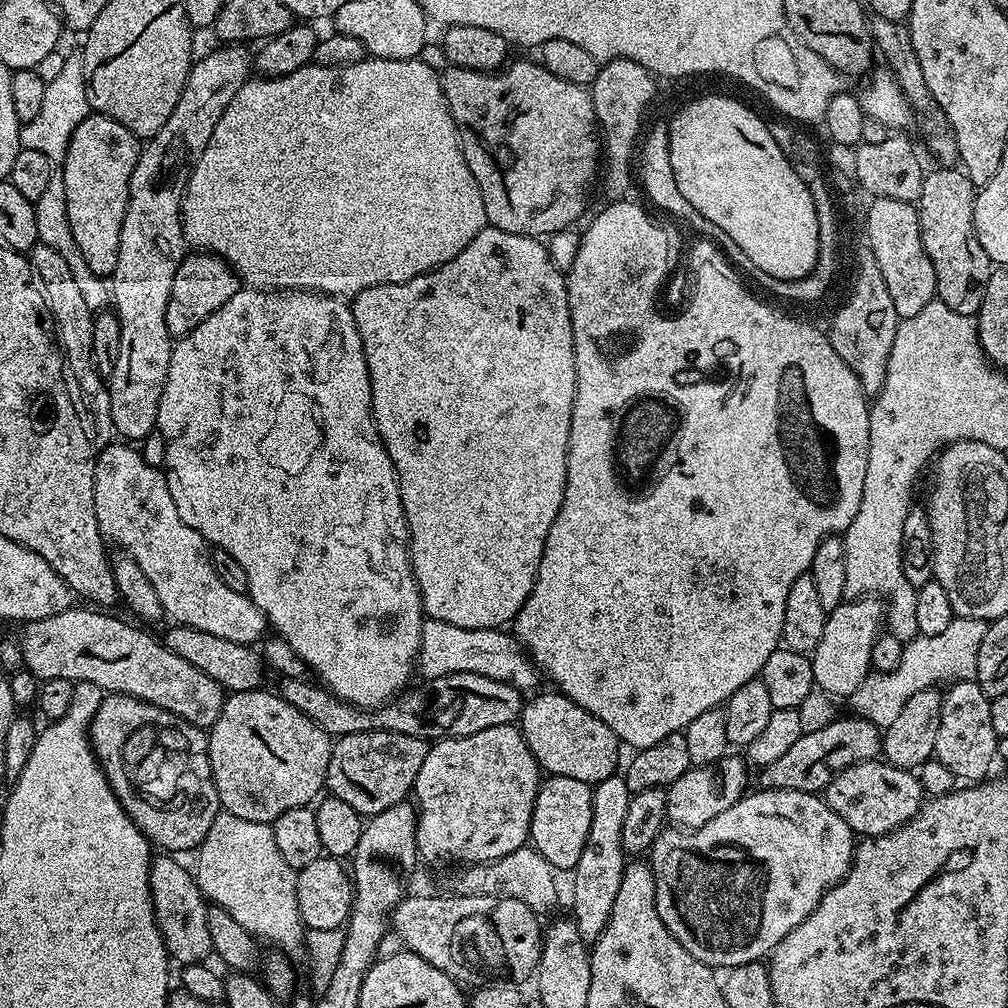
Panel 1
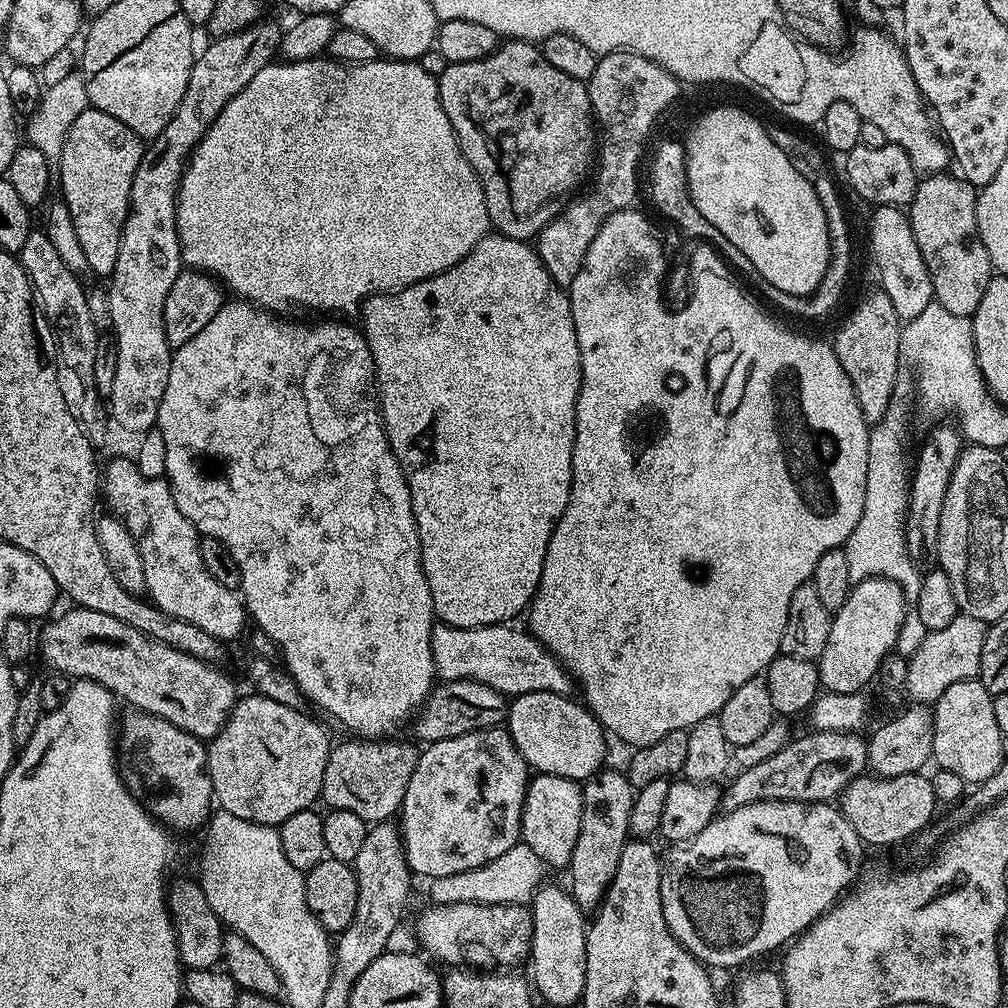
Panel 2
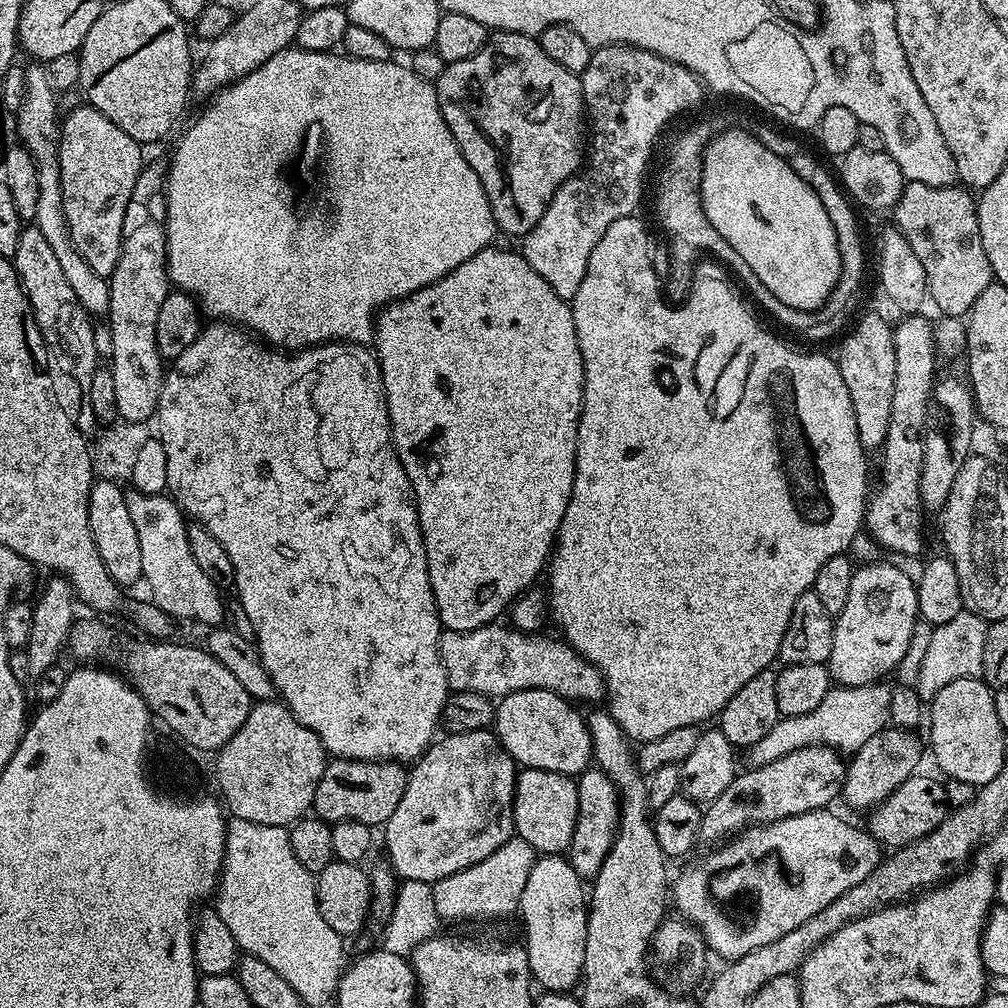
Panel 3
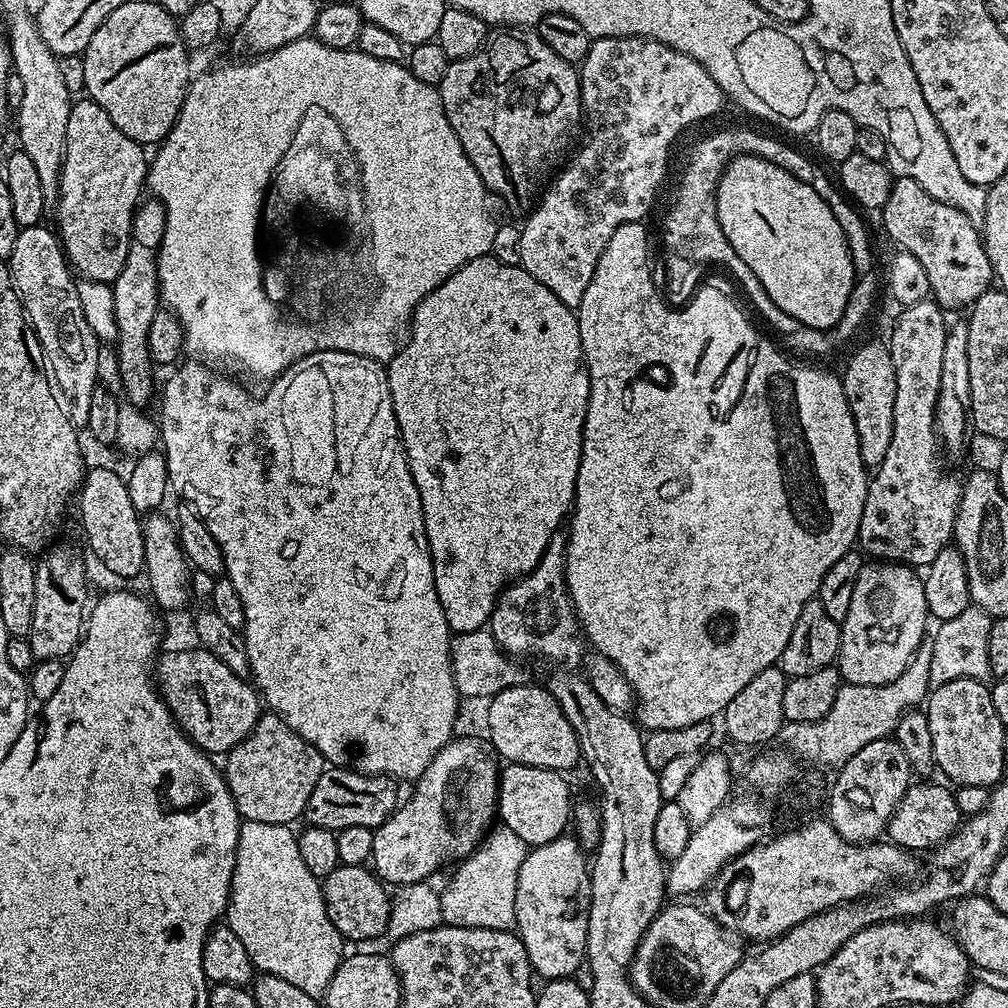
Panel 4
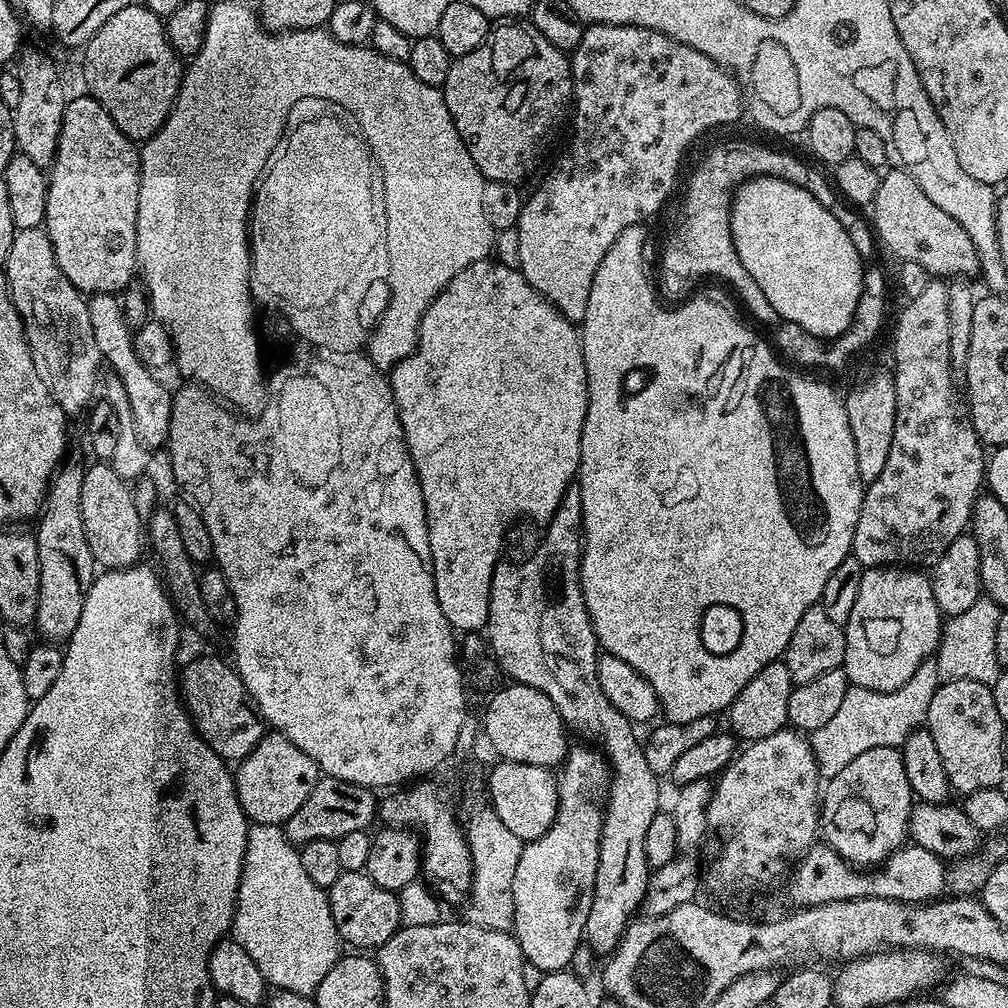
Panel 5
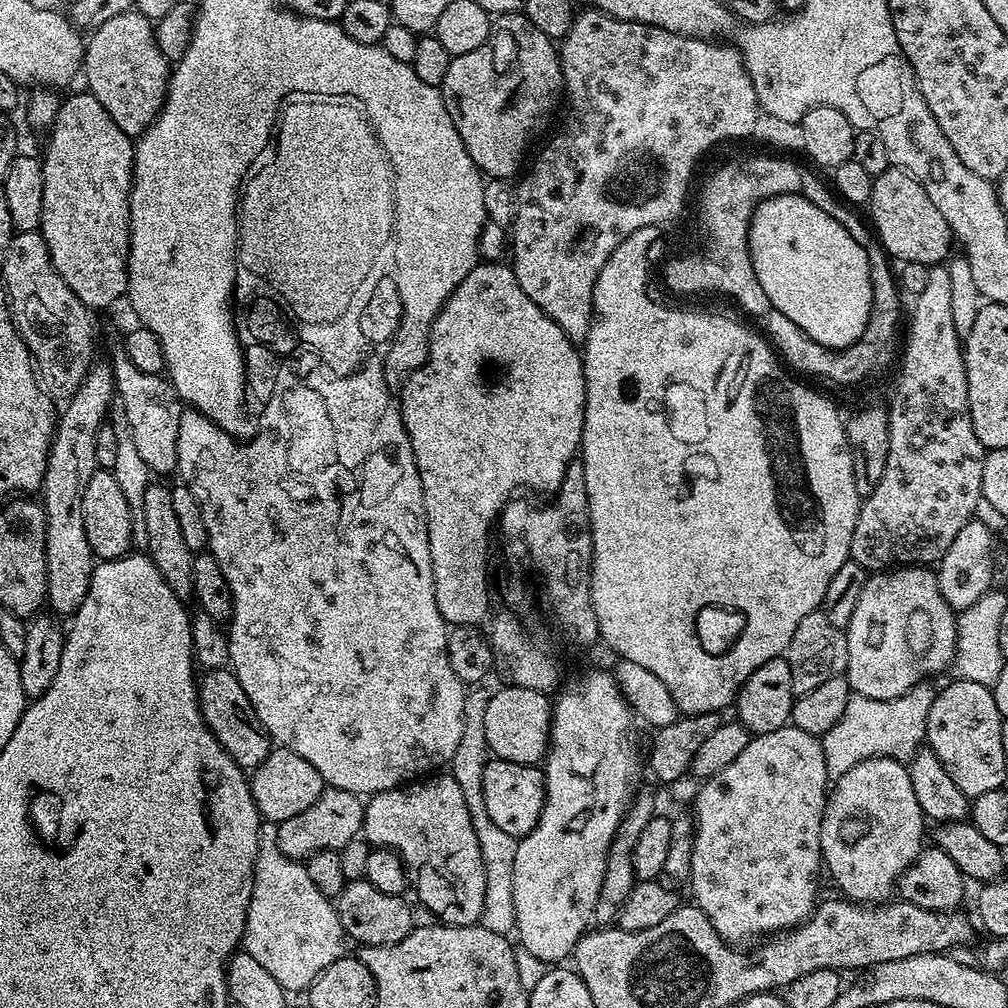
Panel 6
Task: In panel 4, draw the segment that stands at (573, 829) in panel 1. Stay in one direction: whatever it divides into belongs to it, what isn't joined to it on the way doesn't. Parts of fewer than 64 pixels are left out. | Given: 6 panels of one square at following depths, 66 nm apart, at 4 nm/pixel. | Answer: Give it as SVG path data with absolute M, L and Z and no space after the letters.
M505 763L498 772L496 807L503 827L514 830L529 846L549 844L569 831L574 816L574 799L565 777L549 768Z

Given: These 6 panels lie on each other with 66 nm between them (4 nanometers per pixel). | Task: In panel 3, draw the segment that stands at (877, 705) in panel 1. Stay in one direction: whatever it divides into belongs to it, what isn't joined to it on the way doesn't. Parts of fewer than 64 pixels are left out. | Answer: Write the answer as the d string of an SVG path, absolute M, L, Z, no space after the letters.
M967 610L960 612L958 618L933 627L930 647L926 649L926 658L922 658L922 670L918 670L914 685L921 701L930 702L942 686L950 686L950 682L958 682L958 678L982 677L982 649L986 647L987 629L988 624L981 616Z

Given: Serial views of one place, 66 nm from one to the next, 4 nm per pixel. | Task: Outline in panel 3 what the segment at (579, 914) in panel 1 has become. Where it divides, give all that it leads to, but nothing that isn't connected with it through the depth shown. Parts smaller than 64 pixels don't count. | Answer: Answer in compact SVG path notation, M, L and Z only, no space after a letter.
M595 766L580 773L576 789L578 818L574 822L574 838L570 838L566 859L581 878L595 878L602 862L606 862L606 854L610 852L616 831L620 828L620 792L613 780Z

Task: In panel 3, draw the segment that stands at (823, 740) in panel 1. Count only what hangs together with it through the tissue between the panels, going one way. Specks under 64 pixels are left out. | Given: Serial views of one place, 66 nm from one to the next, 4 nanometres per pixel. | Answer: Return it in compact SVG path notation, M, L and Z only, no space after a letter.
M821 744L794 750L766 766L741 771L734 782L722 790L722 794L703 809L699 839L720 842L739 833L745 826L768 824L771 820L781 820L794 814L827 809L835 796L837 799L838 786L843 785L845 771L845 757L835 748Z

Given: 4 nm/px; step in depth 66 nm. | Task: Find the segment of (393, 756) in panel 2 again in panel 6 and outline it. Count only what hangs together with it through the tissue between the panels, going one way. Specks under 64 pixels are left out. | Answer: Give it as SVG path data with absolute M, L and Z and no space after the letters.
M325 787L324 793L302 814L277 823L277 844L282 854L296 861L305 861L316 852L330 850L339 852L346 842L357 839L364 826L365 801L352 792Z

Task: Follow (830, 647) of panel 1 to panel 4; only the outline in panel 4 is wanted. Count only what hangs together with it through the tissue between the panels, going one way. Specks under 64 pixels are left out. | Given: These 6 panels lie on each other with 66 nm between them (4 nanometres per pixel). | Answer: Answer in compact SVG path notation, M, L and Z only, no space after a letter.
M895 562L865 563L858 582L854 582L850 610L846 610L846 618L840 624L841 677L849 685L861 688L877 688L894 682L926 639L924 631L928 624L926 590L921 573L915 567Z

